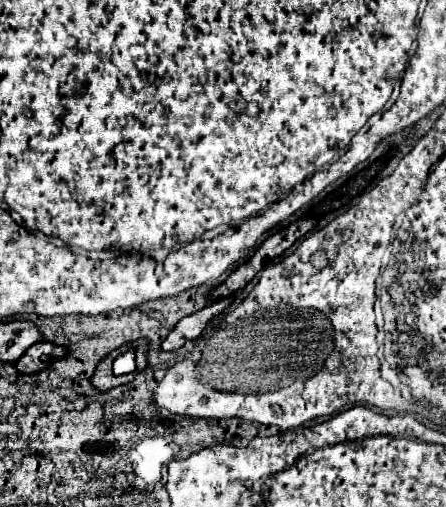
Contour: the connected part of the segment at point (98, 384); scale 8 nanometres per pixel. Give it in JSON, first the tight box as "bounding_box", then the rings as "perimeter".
{"bounding_box":[89,353,135,393],"perimeter":[[[109,353],[109,355],[97,365],[93,377],[89,379],[91,385],[93,385],[97,391],[101,391],[101,393],[105,393],[105,391],[109,391],[109,389],[113,389],[113,387],[117,387],[117,385],[131,383],[131,381],[135,379],[135,373],[115,377],[115,375],[113,375],[113,369],[111,369],[111,367],[113,367],[113,359],[115,359],[115,353]]]}

